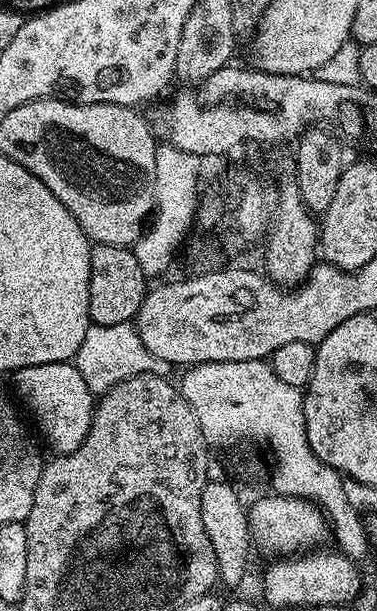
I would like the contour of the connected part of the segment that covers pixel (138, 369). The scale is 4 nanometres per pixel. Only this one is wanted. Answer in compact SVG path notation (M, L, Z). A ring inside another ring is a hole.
M131 323L120 325L96 326L91 324L85 331L84 341L74 358L74 364L91 392L101 395L108 388L114 387L120 381L131 379L134 376L155 374L163 377L169 376L172 371L171 364L163 359L156 358L140 340L137 328Z

